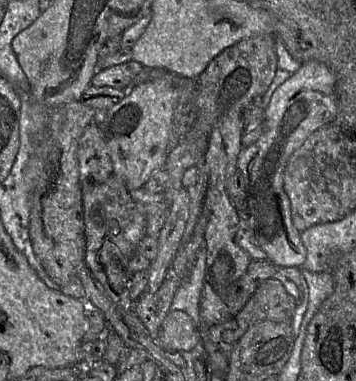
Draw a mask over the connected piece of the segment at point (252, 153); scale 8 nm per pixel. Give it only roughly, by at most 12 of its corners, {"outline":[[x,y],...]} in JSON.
{"outline":[[302,63],[276,88],[237,168],[241,228],[277,267],[302,268],[284,171],[337,114],[334,74]]}

